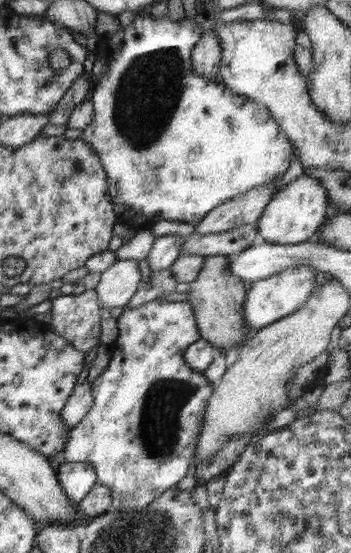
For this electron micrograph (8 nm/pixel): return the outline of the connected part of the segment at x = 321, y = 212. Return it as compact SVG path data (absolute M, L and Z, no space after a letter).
M303 173L296 180L281 186L273 195L256 223L257 233L271 244L302 244L318 232L318 228L326 220L328 209L329 192L326 187L318 182L318 178Z

